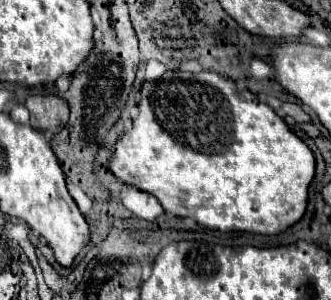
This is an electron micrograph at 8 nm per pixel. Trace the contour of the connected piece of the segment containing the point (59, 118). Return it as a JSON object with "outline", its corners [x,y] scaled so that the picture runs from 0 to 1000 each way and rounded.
{"outline":[[[88,320],[76,353],[94,373],[94,420],[142,453],[184,440],[208,400],[208,353],[178,320]]]}

